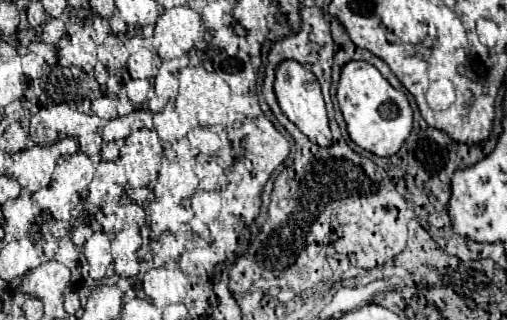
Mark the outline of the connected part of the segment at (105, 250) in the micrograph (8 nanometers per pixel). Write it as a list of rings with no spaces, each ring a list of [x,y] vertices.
[[[94,232],[87,240],[83,254],[90,265],[90,276],[94,280],[103,279],[112,264],[111,242],[108,236],[102,232]]]

